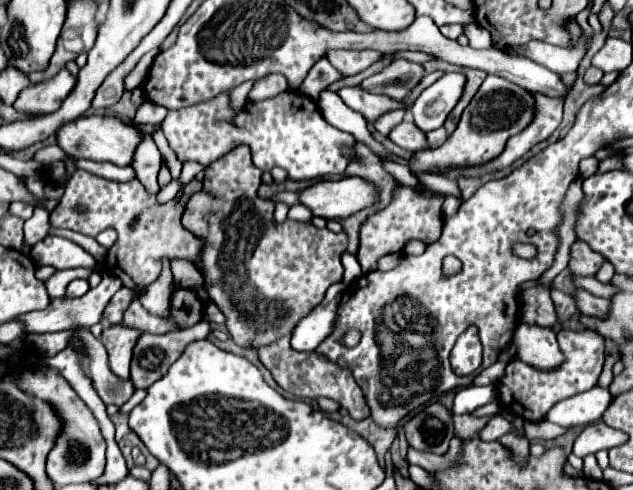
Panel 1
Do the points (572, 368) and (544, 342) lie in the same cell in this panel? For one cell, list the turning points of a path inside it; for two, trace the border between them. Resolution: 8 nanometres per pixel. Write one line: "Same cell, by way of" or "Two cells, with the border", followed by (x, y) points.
Two cells, with the border (515, 358), (519, 358), (519, 361), (544, 372), (551, 372), (561, 367), (565, 362), (565, 354), (562, 352), (557, 341), (557, 329)

